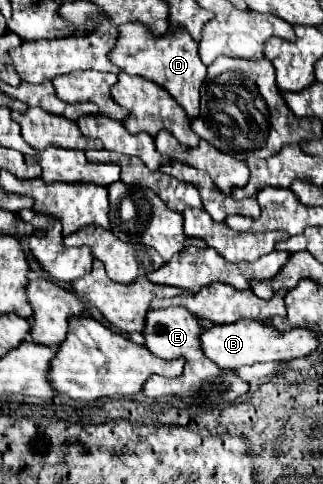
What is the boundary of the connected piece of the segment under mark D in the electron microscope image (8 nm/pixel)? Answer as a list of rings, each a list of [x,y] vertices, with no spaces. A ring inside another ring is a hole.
[[[121,24],[117,46],[109,58],[123,72],[145,76],[163,86],[179,102],[189,118],[199,116],[199,88],[207,76],[207,66],[197,54],[197,42],[185,32],[185,28],[177,28],[177,32],[167,32],[163,36],[149,36],[141,24]]]

